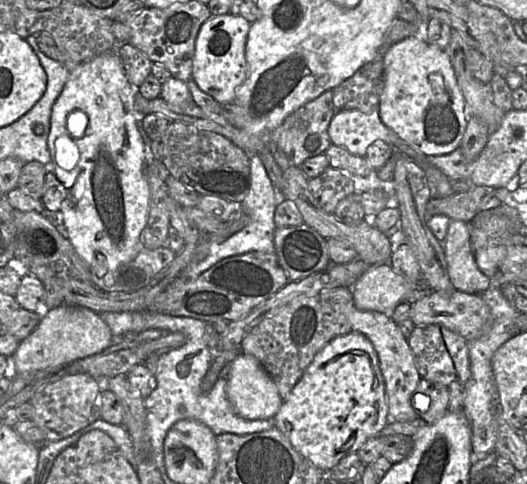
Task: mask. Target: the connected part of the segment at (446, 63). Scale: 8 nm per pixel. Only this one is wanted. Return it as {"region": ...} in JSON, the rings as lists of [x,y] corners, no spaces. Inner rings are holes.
{"region":[[[420,36],[408,37],[383,53],[383,89],[379,116],[403,142],[427,156],[449,154],[461,145],[467,126],[466,104],[458,85],[447,49],[429,44]]]}

